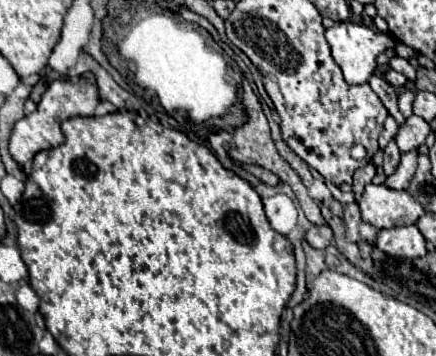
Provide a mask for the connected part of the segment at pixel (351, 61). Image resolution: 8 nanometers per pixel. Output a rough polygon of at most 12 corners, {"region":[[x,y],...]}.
{"region":[[357,23],[325,31],[349,85],[373,75],[375,57],[395,39]]}

